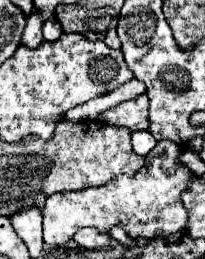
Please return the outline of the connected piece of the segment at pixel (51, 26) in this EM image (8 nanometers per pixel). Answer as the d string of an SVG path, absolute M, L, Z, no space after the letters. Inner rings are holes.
M54 18L46 20L42 30L44 30L44 40L56 40L56 38L60 38L60 34L62 34L62 26L60 26Z

